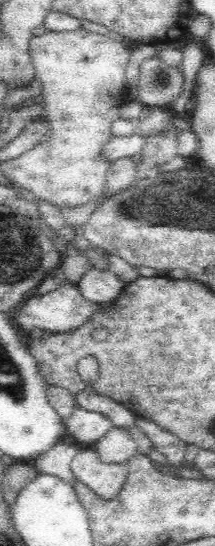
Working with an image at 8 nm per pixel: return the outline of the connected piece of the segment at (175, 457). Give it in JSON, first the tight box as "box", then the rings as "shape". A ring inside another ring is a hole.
{"box":[136,416,188,466],"shape":[[[136,416],[136,426],[138,430],[148,438],[150,442],[150,448],[160,452],[162,456],[166,456],[168,464],[172,466],[188,466],[186,464],[186,450],[188,450],[188,444],[184,440],[180,440],[176,434],[168,432],[168,430],[162,430],[160,426],[156,426],[154,422],[146,420],[146,418],[138,418]]]}

